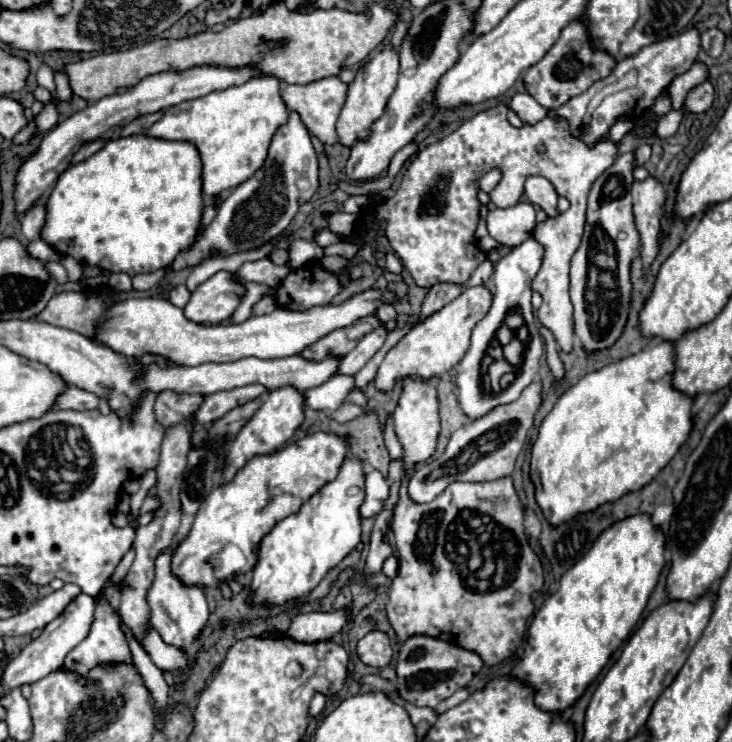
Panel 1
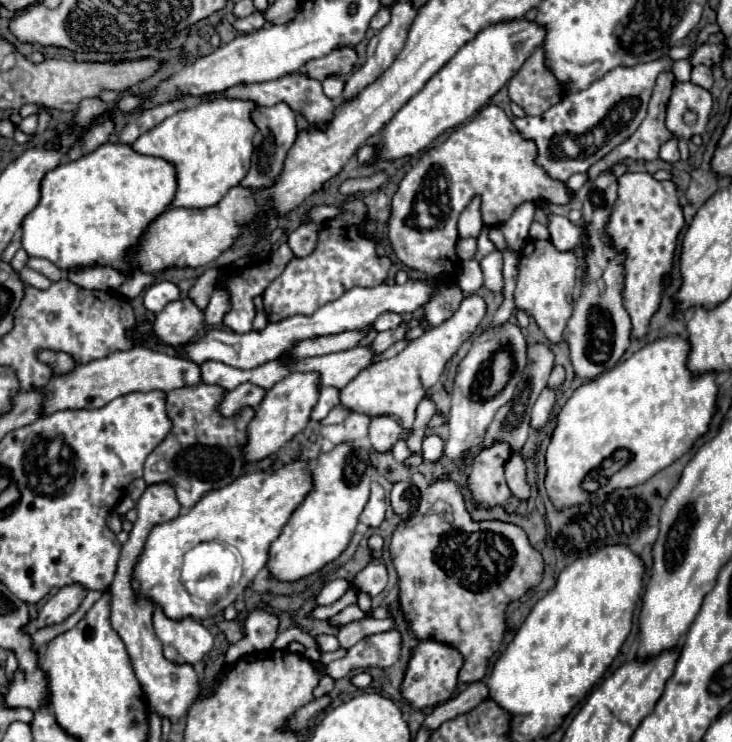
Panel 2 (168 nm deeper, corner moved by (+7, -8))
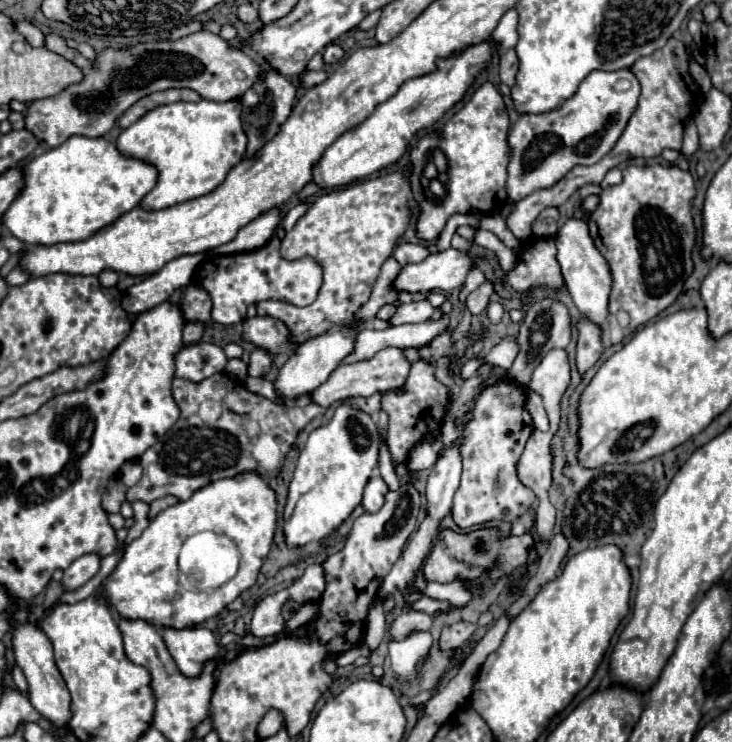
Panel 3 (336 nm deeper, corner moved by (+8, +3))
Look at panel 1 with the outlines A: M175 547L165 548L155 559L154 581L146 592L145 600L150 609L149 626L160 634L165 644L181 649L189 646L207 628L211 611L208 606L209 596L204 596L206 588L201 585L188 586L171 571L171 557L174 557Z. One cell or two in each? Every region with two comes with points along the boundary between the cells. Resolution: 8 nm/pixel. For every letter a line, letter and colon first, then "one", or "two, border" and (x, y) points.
A: one

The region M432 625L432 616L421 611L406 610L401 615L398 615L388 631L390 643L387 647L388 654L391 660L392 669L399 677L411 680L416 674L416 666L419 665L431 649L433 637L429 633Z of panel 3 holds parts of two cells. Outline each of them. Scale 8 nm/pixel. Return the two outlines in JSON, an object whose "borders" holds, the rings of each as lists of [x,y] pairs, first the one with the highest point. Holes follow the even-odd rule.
{"borders":[[[[406,610],[398,615],[388,631],[390,641],[403,641],[418,631],[429,631],[432,625],[432,616],[421,611]]],[[[418,631],[403,641],[390,642],[387,650],[394,673],[403,679],[413,679],[416,666],[428,656],[432,642],[433,637],[429,631]]]]}

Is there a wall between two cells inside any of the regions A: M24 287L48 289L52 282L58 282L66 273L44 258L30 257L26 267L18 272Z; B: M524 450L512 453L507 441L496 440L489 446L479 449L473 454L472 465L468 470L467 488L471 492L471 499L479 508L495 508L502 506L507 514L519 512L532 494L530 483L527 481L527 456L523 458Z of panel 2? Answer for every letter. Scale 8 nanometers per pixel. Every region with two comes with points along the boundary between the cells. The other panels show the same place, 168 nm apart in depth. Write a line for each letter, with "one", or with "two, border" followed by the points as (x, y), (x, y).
A: two, border (26, 267), (40, 271), (52, 281)
B: two, border (512, 453), (503, 466), (504, 478), (510, 491), (522, 502)

